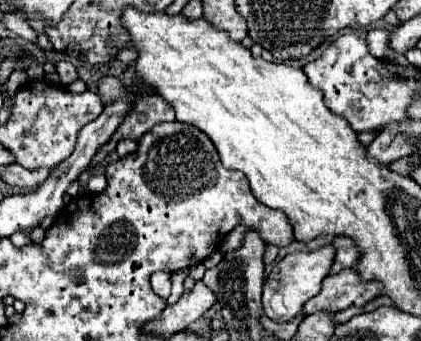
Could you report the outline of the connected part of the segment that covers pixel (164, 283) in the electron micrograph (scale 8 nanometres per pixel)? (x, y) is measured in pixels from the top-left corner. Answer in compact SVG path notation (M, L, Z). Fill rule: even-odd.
M154 272L152 276L150 276L150 282L152 282L152 288L154 288L154 292L160 296L160 298L168 298L170 296L170 286L172 286L172 282L170 282L170 274L168 272Z

